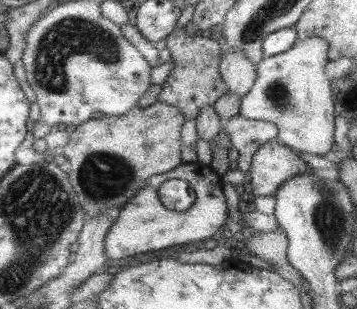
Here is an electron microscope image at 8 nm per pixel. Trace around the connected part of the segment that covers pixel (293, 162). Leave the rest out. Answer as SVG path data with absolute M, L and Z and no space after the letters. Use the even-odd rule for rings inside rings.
M278 139L270 141L254 157L251 171L253 193L260 197L276 196L284 181L308 173L311 168L294 148Z

